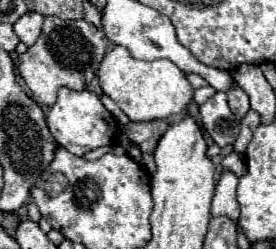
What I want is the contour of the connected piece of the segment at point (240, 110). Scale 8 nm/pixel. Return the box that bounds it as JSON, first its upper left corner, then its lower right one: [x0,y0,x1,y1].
[228,85,250,119]

